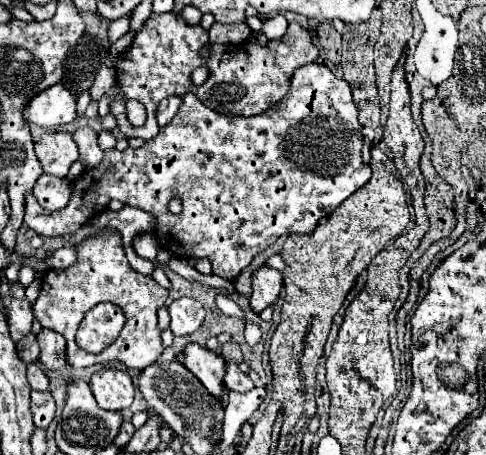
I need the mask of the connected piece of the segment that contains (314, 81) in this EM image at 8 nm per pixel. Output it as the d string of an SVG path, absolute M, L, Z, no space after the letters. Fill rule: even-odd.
M308 63L304 65L302 69L298 69L292 77L292 85L290 85L290 91L288 95L276 103L272 109L268 109L266 113L260 113L260 115L254 115L254 117L226 117L226 115L220 115L212 109L208 109L194 93L186 93L182 97L182 105L176 113L176 117L160 129L160 133L146 141L140 149L124 149L124 151L118 151L118 149L108 149L104 151L104 159L98 167L94 169L84 169L84 173L72 183L72 197L66 205L66 209L60 209L60 211L54 211L54 213L48 213L46 209L40 209L38 201L34 195L28 195L26 197L26 215L24 215L24 223L34 229L38 235L66 235L66 233L74 233L78 231L98 209L106 209L106 205L112 201L112 199L118 199L122 201L124 205L132 205L132 207L140 207L144 209L146 213L152 213L152 217L156 217L156 229L154 229L154 235L160 243L162 249L168 249L170 253L182 257L182 259L190 259L190 257L206 257L210 259L212 263L212 273L222 277L222 279L236 279L240 275L240 271L254 259L254 255L262 253L266 247L270 247L280 235L290 235L290 233L312 233L312 229L318 225L318 219L322 217L328 217L346 197L350 197L356 189L360 189L368 179L370 179L370 165L362 163L362 157L360 157L360 149L362 149L362 131L360 131L360 123L358 123L358 109L352 101L352 89L350 85L344 81L344 79L338 79L326 65L320 65L320 63ZM172 197L180 197L182 199L182 213L180 215L172 215L168 211L168 201Z

